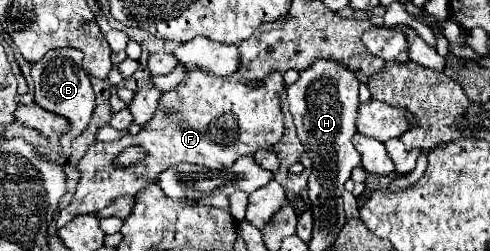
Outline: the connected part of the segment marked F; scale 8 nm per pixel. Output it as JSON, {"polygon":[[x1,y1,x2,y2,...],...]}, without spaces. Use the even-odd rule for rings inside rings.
{"polygon":[[192,71,188,81,162,95,156,117,136,135,136,145,148,149,148,157,132,169,112,169,112,161,120,155,130,141,123,137,114,143,96,141,88,153,78,161,76,169,80,181,70,205,60,211,56,227,62,229,78,215,92,215,108,207,118,195,134,195,144,185,156,181,156,177,178,163,192,163,208,169,226,169,240,155,256,153,258,149,270,149,280,141,284,133,284,113,280,95,286,89,282,73,274,71,266,79,250,87,238,79,238,75,214,77,204,71]]}

